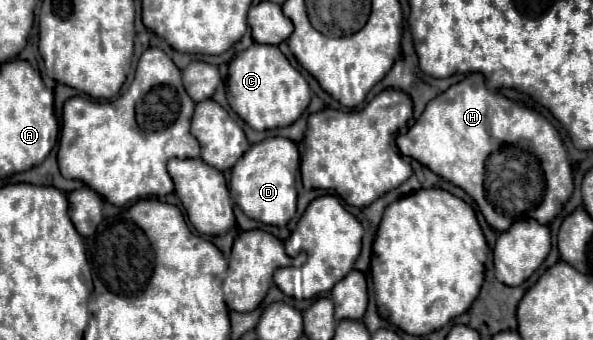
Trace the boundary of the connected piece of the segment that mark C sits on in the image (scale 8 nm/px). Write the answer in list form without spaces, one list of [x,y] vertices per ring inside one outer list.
[[[253,43],[229,63],[227,101],[231,109],[255,131],[287,127],[295,123],[311,101],[311,91],[303,75],[287,61],[275,45]]]

